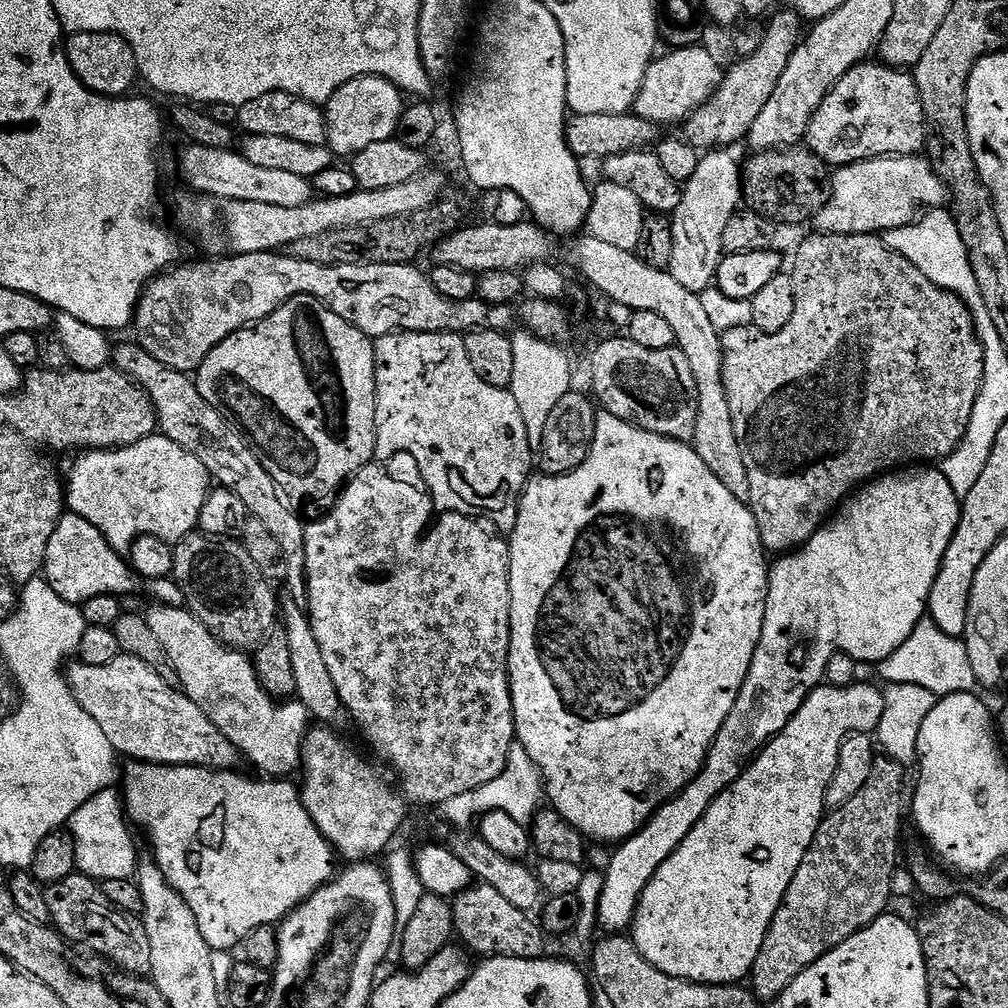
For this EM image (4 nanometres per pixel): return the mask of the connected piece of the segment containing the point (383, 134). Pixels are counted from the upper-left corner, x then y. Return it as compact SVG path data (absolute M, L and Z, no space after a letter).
M363 76L346 82L322 108L325 116L327 147L337 157L351 158L366 150L366 146L371 146L374 142L393 139L405 107L405 93L386 78Z

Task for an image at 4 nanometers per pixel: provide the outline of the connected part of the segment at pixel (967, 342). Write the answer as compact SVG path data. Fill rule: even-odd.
M811 234L800 244L796 252L796 265L790 269L794 282L796 305L794 318L786 330L767 336L751 326L738 326L723 333L720 349L724 352L724 390L734 418L734 434L742 450L742 462L746 462L746 474L750 478L750 494L747 503L756 516L760 541L769 553L787 554L804 544L820 525L856 491L877 476L901 466L917 462L942 462L952 455L962 442L974 414L974 402L984 381L984 347L976 334L971 311L953 292L942 290L914 266L902 254L891 252L879 235L825 236Z

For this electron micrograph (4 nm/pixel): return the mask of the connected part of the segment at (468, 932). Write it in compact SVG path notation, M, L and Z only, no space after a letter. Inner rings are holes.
M483 882L473 883L472 887L455 896L451 906L452 927L455 935L459 939L461 936L464 939L460 939L463 947L471 950L477 957L505 956L506 958L538 960L545 955L546 933L543 927L529 913L518 910L518 906L502 898L502 894L494 890L494 886Z

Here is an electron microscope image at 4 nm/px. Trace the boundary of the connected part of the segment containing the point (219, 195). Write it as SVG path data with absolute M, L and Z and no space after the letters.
M189 143L181 152L178 160L178 168L183 180L191 187L191 191L199 195L215 196L219 200L259 202L270 206L295 207L312 202L314 188L309 179L297 176L287 171L261 168L250 163L241 154L241 151L229 148L228 150L215 150L213 147L201 144Z

